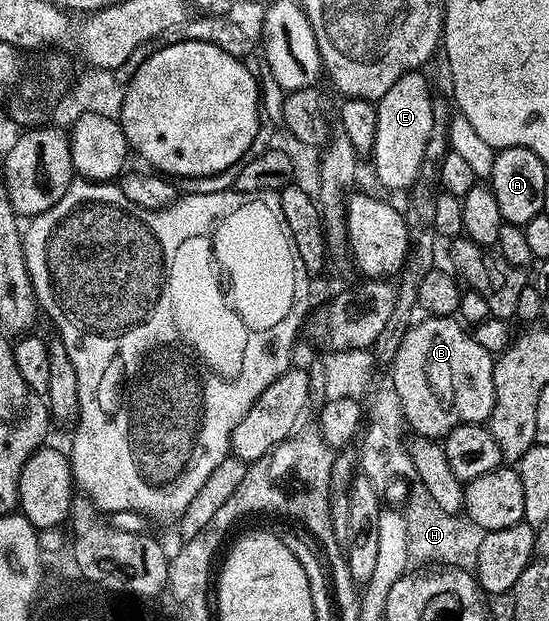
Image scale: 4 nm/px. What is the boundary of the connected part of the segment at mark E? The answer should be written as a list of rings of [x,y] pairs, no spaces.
[[[420,72],[398,76],[390,92],[376,103],[378,132],[370,161],[376,165],[376,178],[392,190],[407,191],[415,182],[421,167],[426,140],[434,126],[433,92]]]

